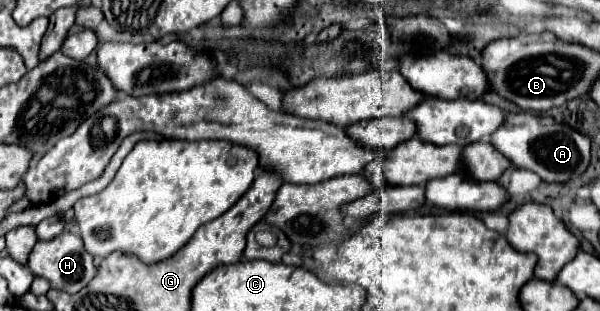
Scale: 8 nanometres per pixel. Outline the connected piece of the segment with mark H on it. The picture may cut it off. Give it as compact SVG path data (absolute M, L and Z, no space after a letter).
M63 231L61 235L57 235L57 239L51 239L49 243L37 243L29 257L27 267L33 271L33 275L47 279L53 289L61 289L71 295L79 293L97 273L93 257L85 251L81 237L73 235L69 231Z

